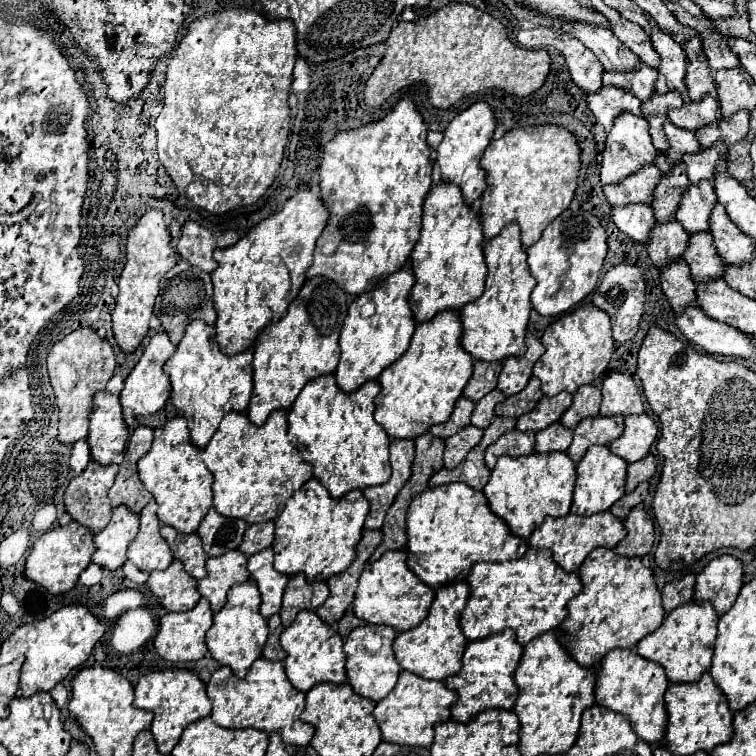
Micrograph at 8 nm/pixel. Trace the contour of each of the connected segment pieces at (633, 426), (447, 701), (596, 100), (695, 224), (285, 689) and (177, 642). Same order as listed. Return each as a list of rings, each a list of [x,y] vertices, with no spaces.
[[[628,414],[624,420],[622,436],[612,440],[608,448],[626,462],[636,462],[650,452],[656,434],[658,426],[648,414]]]
[[[402,670],[396,682],[396,688],[380,700],[374,708],[374,718],[382,730],[384,740],[394,744],[408,746],[430,746],[434,742],[434,726],[438,722],[446,722],[450,718],[450,708],[456,704],[458,696],[444,682],[426,680],[420,676],[412,676],[412,672]]]
[[[604,86],[604,92],[586,96],[586,100],[588,100],[588,106],[594,112],[596,120],[606,130],[610,130],[612,124],[614,124],[614,120],[620,114],[624,114],[624,112],[630,112],[634,116],[642,116],[644,118],[642,102],[636,96],[632,96],[630,92],[620,92],[620,88],[608,88],[608,86]]]
[[[700,182],[688,188],[688,196],[684,196],[684,204],[680,204],[680,212],[676,212],[676,220],[690,232],[710,232],[710,214],[716,206],[716,190],[710,182]]]
[[[258,658],[244,678],[238,678],[228,666],[218,668],[208,686],[206,696],[212,702],[212,720],[224,728],[258,728],[264,732],[280,732],[282,740],[296,746],[310,744],[314,728],[300,720],[300,714],[306,708],[304,692],[298,692],[286,678],[282,662]]]
[[[206,598],[192,610],[168,612],[160,620],[154,636],[156,652],[170,662],[200,660],[206,652],[206,632],[210,630],[214,614]]]

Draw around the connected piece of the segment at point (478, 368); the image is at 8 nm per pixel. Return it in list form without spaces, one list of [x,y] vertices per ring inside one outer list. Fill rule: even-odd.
[[[476,360],[474,374],[470,376],[470,380],[468,380],[466,388],[464,388],[464,396],[470,398],[472,402],[478,402],[482,396],[486,396],[490,390],[496,388],[500,370],[502,370],[502,362]]]

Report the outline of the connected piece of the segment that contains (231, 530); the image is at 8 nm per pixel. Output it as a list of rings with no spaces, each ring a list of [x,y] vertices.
[[[210,508],[208,514],[204,516],[204,520],[200,522],[198,534],[202,538],[202,546],[204,546],[206,554],[220,556],[220,554],[240,546],[246,528],[248,528],[248,524],[244,520],[220,516],[214,508]]]

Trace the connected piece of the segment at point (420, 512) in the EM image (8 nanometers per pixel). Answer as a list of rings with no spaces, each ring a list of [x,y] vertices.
[[[460,482],[430,488],[414,496],[408,516],[408,566],[430,588],[466,580],[476,562],[506,562],[522,558],[528,552],[524,538],[512,534],[508,524],[488,508],[482,490]]]

